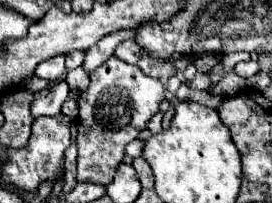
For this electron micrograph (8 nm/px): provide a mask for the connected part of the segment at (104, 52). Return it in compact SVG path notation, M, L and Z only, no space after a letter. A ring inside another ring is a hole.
M129 27L129 29L121 29L117 33L109 33L97 45L89 47L87 55L85 55L85 63L83 63L83 67L87 69L87 73L91 73L93 69L97 69L97 65L101 65L103 61L107 61L113 55L113 51L117 49L119 43L123 43L127 39L135 41L137 39L137 29L139 27Z

